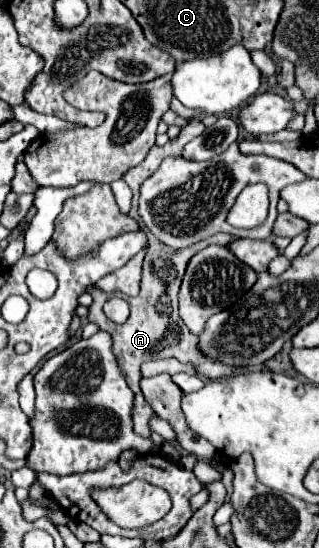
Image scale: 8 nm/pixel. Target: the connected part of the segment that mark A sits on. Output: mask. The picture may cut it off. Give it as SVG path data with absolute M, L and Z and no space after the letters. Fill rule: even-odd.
M144 228L141 230L146 233L147 237L149 236L149 251L147 251L145 261L143 261L141 291L139 291L139 295L137 295L137 297L121 295L121 297L123 297L123 299L127 299L127 301L129 301L129 305L131 305L131 315L129 315L129 319L127 319L123 325L117 325L117 323L113 323L113 321L109 321L109 319L103 315L103 301L105 301L105 299L101 299L101 291L99 291L97 287L91 287L91 289L87 289L87 293L91 293L91 295L93 295L93 305L89 307L89 321L97 323L103 331L107 331L107 333L111 333L111 335L113 335L113 351L115 351L115 355L119 357L119 363L121 363L121 365L123 365L123 369L125 369L127 383L129 383L131 391L135 393L135 405L133 405L133 423L135 423L135 433L137 433L137 435L141 435L141 437L151 437L149 419L155 415L155 411L147 405L147 401L145 401L145 397L143 397L143 393L141 393L141 389L139 389L139 381L141 381L141 371L139 371L139 367L141 367L145 361L155 361L155 359L175 357L175 359L179 359L179 361L183 361L183 363L195 363L195 365L197 365L197 371L199 371L205 379L233 377L233 375L241 373L241 369L239 369L239 367L225 365L225 363L221 363L221 361L217 361L217 359L207 359L207 357L201 353L201 349L199 349L199 337L195 337L195 335L187 329L187 325L181 321L179 311L177 311L177 293L179 293L179 285L181 285L181 281L183 281L183 275L185 275L187 263L189 263L189 259L191 259L195 253L199 253L201 249L205 249L211 241L207 239L207 241L201 241L199 245L191 245L191 247L181 249L181 251L173 251L173 253L171 253L171 251L167 251L167 253L165 253L165 249L167 249L167 247L165 247L159 239L156 237L152 238L151 234L147 234L148 232ZM163 257L167 257L167 259L165 259L165 261L167 261L167 265L153 265L153 261L155 261L155 259L163 259Z

